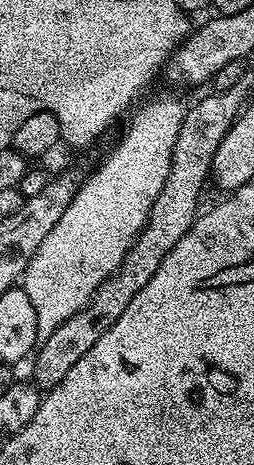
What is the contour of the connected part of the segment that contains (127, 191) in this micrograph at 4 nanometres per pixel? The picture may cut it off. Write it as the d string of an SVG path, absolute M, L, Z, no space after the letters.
M157 98L146 106L141 106L133 114L125 135L117 142L117 147L97 166L97 171L90 178L86 177L77 190L75 200L63 212L59 224L47 232L47 240L39 244L35 256L25 269L23 289L31 296L31 304L35 304L35 320L37 321L37 337L43 340L63 324L63 320L71 320L75 312L79 312L93 298L94 292L121 267L134 242L141 234L145 221L149 218L151 208L159 192L163 192L163 184L169 175L175 136L179 136L179 128L183 124L186 103L177 98Z

